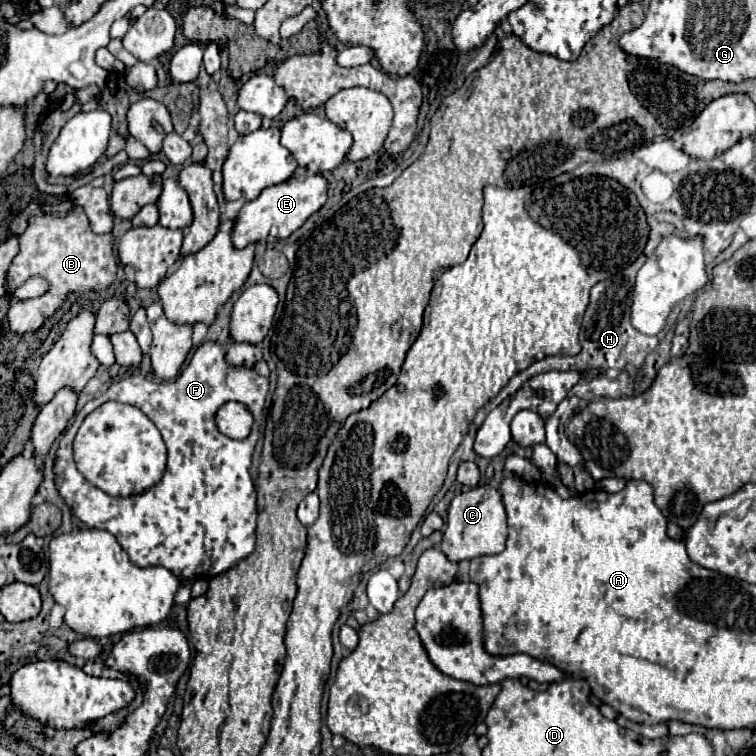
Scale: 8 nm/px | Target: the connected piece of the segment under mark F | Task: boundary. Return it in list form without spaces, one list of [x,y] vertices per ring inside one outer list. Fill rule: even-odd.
[[[211,340],[203,342],[195,350],[189,366],[185,370],[181,370],[181,374],[175,380],[173,378],[171,380],[153,380],[153,378],[145,378],[141,374],[131,374],[127,378],[121,378],[121,380],[113,382],[103,396],[87,402],[81,408],[81,412],[75,414],[73,424],[65,430],[65,434],[59,442],[55,468],[53,468],[55,476],[57,476],[55,478],[57,490],[65,498],[65,502],[69,504],[73,514],[87,528],[99,528],[99,530],[111,532],[117,538],[117,542],[121,544],[121,548],[129,554],[129,558],[135,566],[165,566],[181,582],[195,582],[199,578],[211,580],[219,574],[225,574],[225,572],[233,570],[241,560],[251,556],[255,550],[255,520],[258,517],[257,494],[251,474],[249,474],[249,466],[251,466],[255,444],[261,437],[263,404],[265,404],[267,392],[269,392],[267,378],[261,378],[251,368],[229,364],[225,360],[225,346],[219,342],[211,342]],[[109,400],[137,406],[147,418],[153,420],[153,424],[159,428],[163,442],[167,446],[167,468],[163,472],[163,478],[155,486],[145,490],[143,494],[125,496],[125,498],[109,496],[103,490],[95,488],[91,482],[87,482],[85,476],[75,466],[75,460],[73,460],[75,432],[79,430],[81,422],[85,420],[85,416],[89,412],[93,412],[95,408],[99,408],[101,404],[105,404]],[[225,402],[241,402],[249,410],[253,410],[255,422],[253,422],[253,430],[247,438],[233,440],[219,432],[219,428],[215,424],[215,414]]]

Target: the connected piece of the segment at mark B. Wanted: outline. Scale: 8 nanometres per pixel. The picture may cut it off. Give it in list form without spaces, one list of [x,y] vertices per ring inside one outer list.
[[[73,206],[65,218],[33,216],[27,230],[19,236],[19,254],[13,258],[7,274],[9,292],[13,292],[29,276],[43,276],[51,282],[51,290],[35,300],[11,300],[9,328],[11,332],[25,334],[37,330],[65,300],[69,292],[105,290],[117,276],[117,262],[113,256],[111,234],[95,234],[83,208]]]

